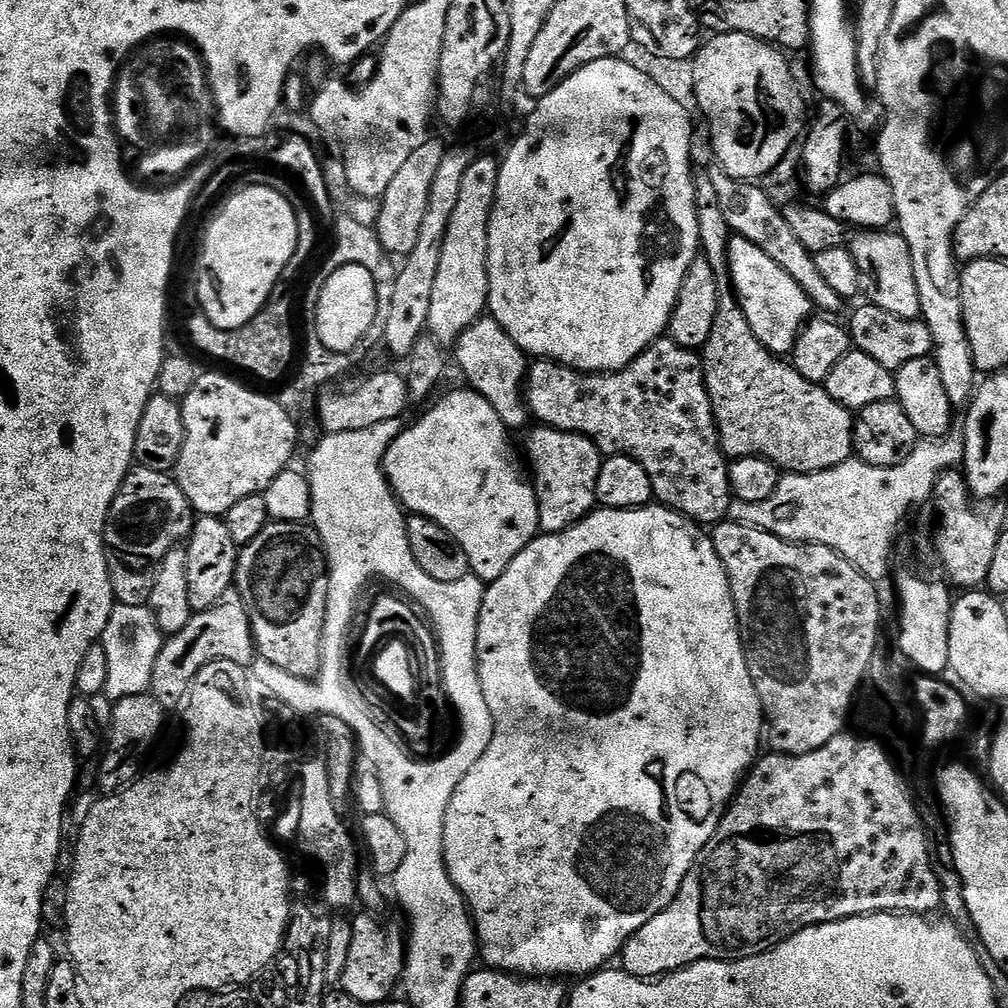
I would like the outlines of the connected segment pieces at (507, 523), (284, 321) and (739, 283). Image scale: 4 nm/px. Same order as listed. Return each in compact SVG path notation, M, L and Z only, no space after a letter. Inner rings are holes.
M471 390L452 392L442 397L413 428L405 427L384 459L384 473L396 499L409 513L430 518L449 532L458 546L466 550L471 575L485 582L502 578L506 566L510 566L540 532L536 489L508 436L511 436L509 429L486 398Z
M280 290L273 293L273 296L264 303L264 309L253 320L246 322L246 326L238 326L234 330L222 330L211 324L204 312L199 310L193 312L193 316L188 320L188 332L192 335L197 350L221 360L224 364L233 364L234 367L241 368L242 371L249 372L260 380L280 380L287 374L292 359L297 359L298 344L296 348L296 332L292 329L292 296L288 292Z
M733 235L728 242L728 275L732 277L732 291L740 302L740 309L746 314L746 322L750 322L750 330L758 342L775 356L787 357L796 345L800 329L813 315L811 298L774 258L762 254L754 242L746 242L741 236Z

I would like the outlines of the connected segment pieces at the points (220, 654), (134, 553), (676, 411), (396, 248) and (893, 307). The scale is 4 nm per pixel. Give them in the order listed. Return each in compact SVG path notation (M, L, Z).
M235 587L228 588L226 594L222 594L222 598L214 602L214 606L193 612L190 622L186 622L186 630L178 630L178 634L165 639L158 658L152 663L150 695L165 706L176 703L179 705L187 697L189 687L202 666L219 660L248 666L257 656L246 606Z
M133 467L110 506L108 521L104 527L104 546L108 554L108 573L112 579L113 597L121 604L147 605L160 560L166 558L172 548L183 545L191 537L193 523L194 513L190 502L169 473Z
M661 338L654 341L645 352L638 354L638 358L634 358L634 362L630 362L630 366L626 366L617 372L580 372L576 368L568 368L565 364L559 364L553 360L537 359L528 370L528 378L524 385L524 399L528 401L529 413L535 419L537 416L540 419L537 421L543 427L557 428L563 432L573 432L574 434L588 436L596 443L598 450L605 457L629 456L634 458L634 462L638 462L638 466L642 466L642 470L646 470L646 474L650 474L652 495L663 507L672 508L678 514L688 517L689 520L695 520L701 526L715 526L728 516L730 506L734 503L730 478L728 477L730 460L729 457L724 455L720 445L720 435L716 429L714 410L712 409L710 394L706 390L706 382L704 381L704 361L699 351L683 348L678 346L678 342Z
M430 138L410 154L410 159L398 170L394 182L386 186L386 194L379 197L380 213L374 219L374 227L382 246L393 258L406 258L418 242L422 230L422 217L426 215L426 202L430 202L430 185L438 174L438 166L446 151L446 144Z
M860 230L851 237L850 251L860 271L861 281L876 291L874 302L890 314L911 320L921 319L918 282L914 282L914 262L906 238L896 230Z

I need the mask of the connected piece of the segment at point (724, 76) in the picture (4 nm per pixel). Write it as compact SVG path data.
M721 32L708 39L701 43L692 64L698 106L703 119L708 119L708 128L712 131L715 163L722 170L726 170L730 178L759 181L767 177L768 172L778 166L778 162L782 162L782 158L801 139L805 131L806 119L804 120L804 100L800 97L803 96L801 89L797 88L792 78L792 64L787 60L789 57L781 49L750 34L737 32Z

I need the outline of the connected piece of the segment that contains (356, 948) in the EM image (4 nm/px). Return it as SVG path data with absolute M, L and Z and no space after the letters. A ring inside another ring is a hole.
M364 914L368 916L351 917L352 933L350 934L350 954L346 957L346 970L342 974L339 987L342 989L343 995L354 998L358 1002L362 1002L365 1006L372 1004L383 1005L385 1002L393 999L392 992L401 983L404 975L404 957L406 955L406 936L403 931L400 932L396 928L387 928L384 924L379 924L375 920L375 915Z

